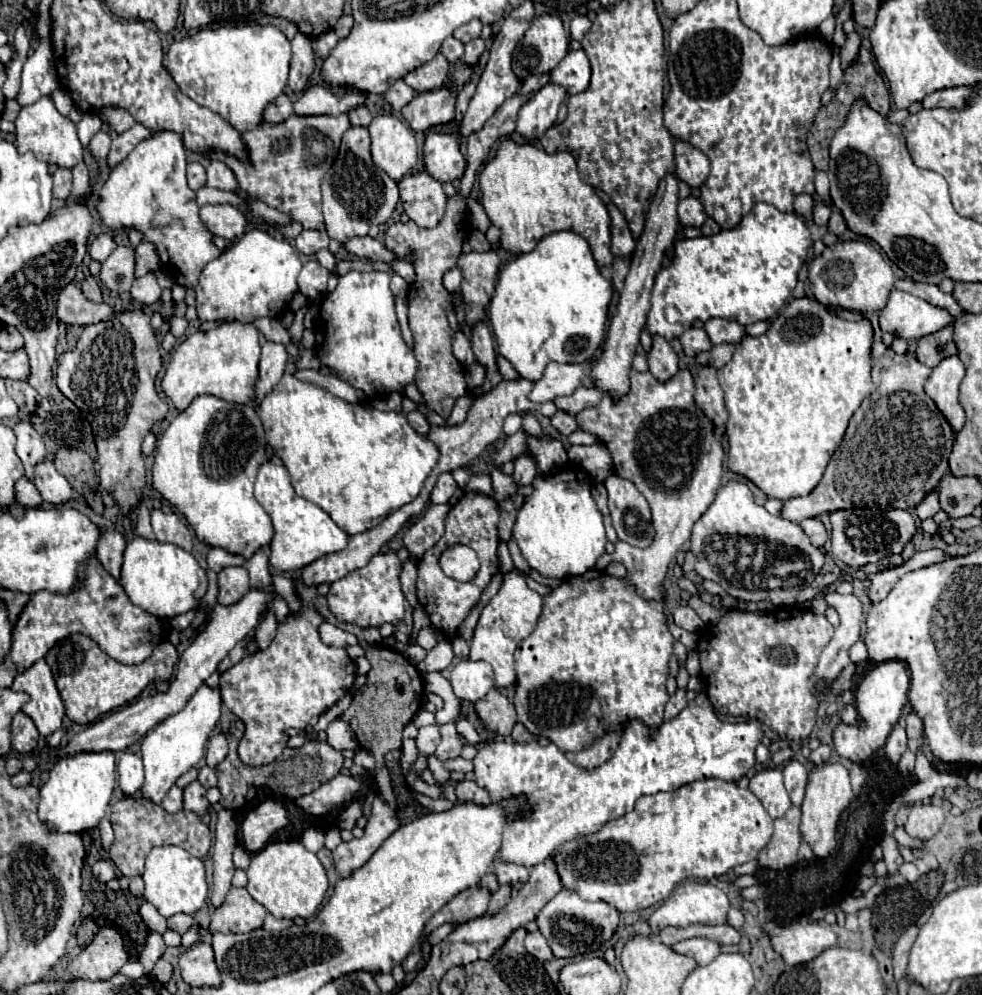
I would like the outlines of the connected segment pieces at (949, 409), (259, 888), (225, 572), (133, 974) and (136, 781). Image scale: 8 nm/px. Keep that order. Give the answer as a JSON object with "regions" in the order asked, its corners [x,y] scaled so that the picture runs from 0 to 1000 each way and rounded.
{"regions":[[[[971,359],[959,361],[945,379],[945,385],[941,387],[943,397],[955,407],[955,411],[961,415],[965,425],[971,429],[971,433],[978,433],[982,429],[982,411],[976,405],[976,389],[982,381],[982,367],[980,363]]],[[[277,845],[261,859],[257,859],[253,877],[253,897],[259,906],[271,912],[281,924],[318,922],[330,906],[334,893],[334,881],[324,861],[303,845]]],[[[230,570],[222,576],[222,606],[226,608],[238,608],[242,606],[253,594],[253,574],[248,570]]],[[[136,966],[136,968],[128,968],[124,974],[122,974],[124,980],[132,982],[132,984],[143,984],[145,978],[147,978],[147,972],[143,966]]],[[[126,755],[120,763],[120,791],[126,799],[136,799],[145,787],[147,787],[147,781],[145,781],[145,763],[132,755]]]]}

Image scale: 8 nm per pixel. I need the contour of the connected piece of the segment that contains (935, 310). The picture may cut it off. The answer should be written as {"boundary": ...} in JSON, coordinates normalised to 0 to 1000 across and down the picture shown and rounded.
{"boundary":[[[912,290],[906,294],[904,307],[896,313],[898,333],[910,335],[919,341],[937,341],[961,331],[969,323],[971,321],[963,311]]]}

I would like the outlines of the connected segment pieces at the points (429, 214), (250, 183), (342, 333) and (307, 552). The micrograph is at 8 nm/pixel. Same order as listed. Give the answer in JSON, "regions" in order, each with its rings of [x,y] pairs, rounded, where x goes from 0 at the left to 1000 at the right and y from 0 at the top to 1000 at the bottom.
{"regions":[[[[428,172],[413,176],[405,188],[411,212],[424,226],[442,228],[448,224],[456,202],[448,182],[440,180],[434,172]]],[[[348,114],[344,118],[338,116],[295,116],[291,122],[279,126],[279,124],[265,124],[261,130],[246,134],[246,142],[253,152],[253,164],[244,164],[240,158],[234,158],[232,154],[206,154],[208,158],[222,160],[230,164],[242,182],[242,196],[251,196],[253,200],[269,202],[273,208],[279,208],[291,216],[295,216],[299,222],[308,224],[310,230],[324,230],[330,232],[330,219],[328,214],[328,178],[338,168],[348,136],[356,128],[354,116]]],[[[356,272],[348,276],[342,290],[330,301],[326,319],[332,327],[332,351],[326,355],[326,363],[340,371],[328,375],[342,377],[375,397],[409,395],[422,383],[426,363],[407,337],[395,274]]],[[[269,465],[261,479],[259,489],[261,504],[269,510],[269,514],[277,522],[279,540],[275,544],[275,566],[283,574],[299,574],[316,568],[318,564],[326,562],[328,558],[342,556],[352,552],[354,538],[336,522],[332,514],[328,514],[324,508],[303,499],[295,487],[295,477],[289,467]]]]}

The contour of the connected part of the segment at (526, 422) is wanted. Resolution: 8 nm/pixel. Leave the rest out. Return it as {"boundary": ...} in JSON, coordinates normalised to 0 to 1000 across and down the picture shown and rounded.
{"boundary":[[[536,415],[534,419],[532,419],[532,433],[534,435],[538,435],[538,437],[552,437],[552,429],[550,429],[550,425],[548,425],[548,421],[546,421],[546,417],[542,417],[542,415]]]}

